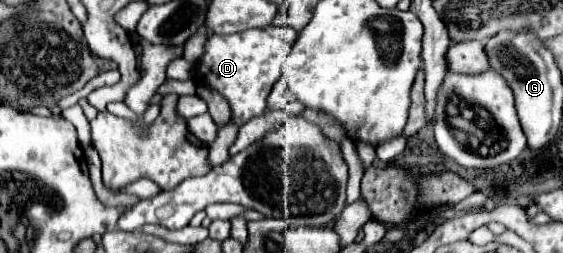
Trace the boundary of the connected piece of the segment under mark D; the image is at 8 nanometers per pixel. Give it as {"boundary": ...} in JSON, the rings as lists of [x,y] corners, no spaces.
{"boundary":[[[288,26],[254,28],[230,36],[210,36],[204,56],[196,66],[196,80],[218,90],[232,108],[232,120],[242,126],[254,116],[266,112],[266,98],[272,86],[282,78],[282,66],[287,64],[290,48],[294,46],[296,32]]]}

